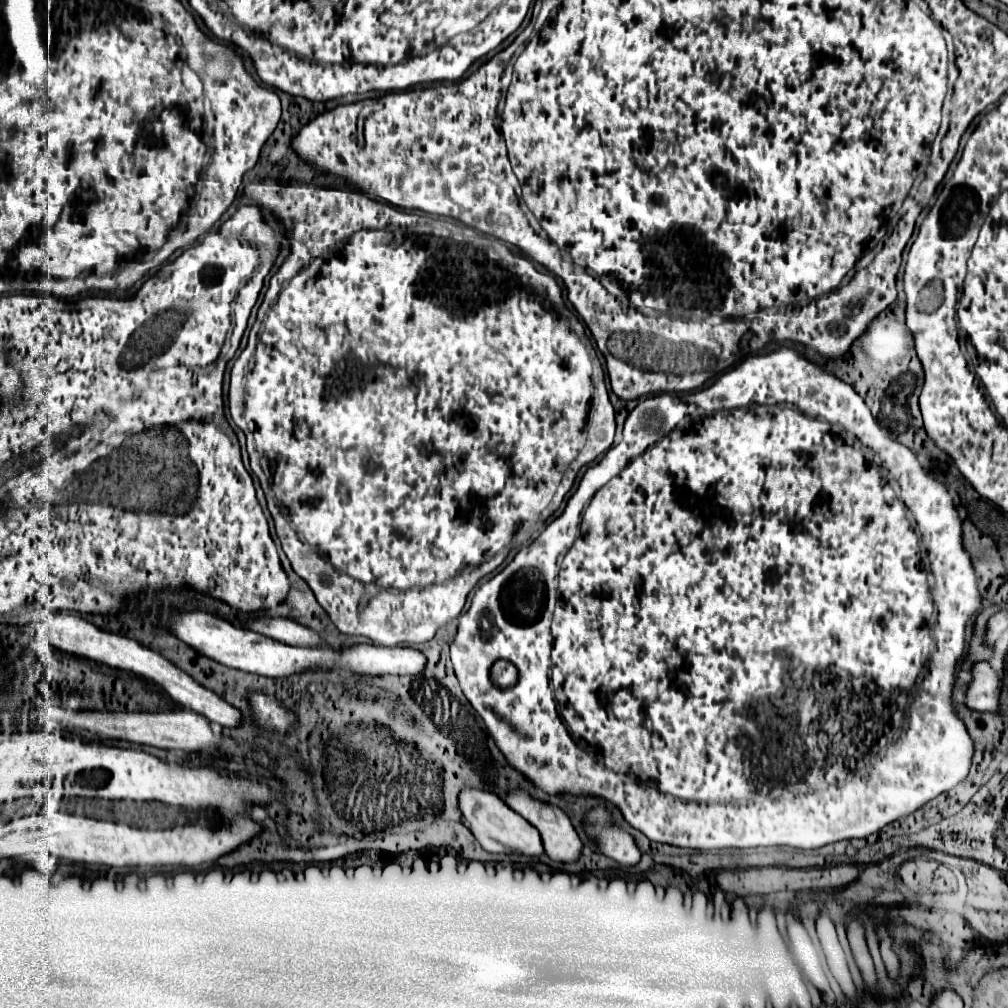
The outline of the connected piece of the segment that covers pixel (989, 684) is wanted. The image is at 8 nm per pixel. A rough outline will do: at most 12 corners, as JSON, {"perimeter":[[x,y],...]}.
{"perimeter":[[988,661],[974,663],[966,707],[996,711],[1000,675]]}

